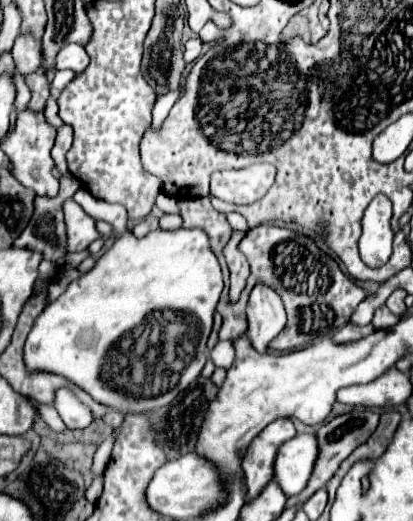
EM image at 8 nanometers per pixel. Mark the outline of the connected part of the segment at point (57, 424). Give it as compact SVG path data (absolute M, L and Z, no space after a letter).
M38 403L36 411L38 411L40 419L42 419L46 425L50 425L50 429L54 429L54 431L58 431L58 433L66 429L66 425L62 423L62 419L60 419L58 411L56 411L52 405L40 405L40 403Z

